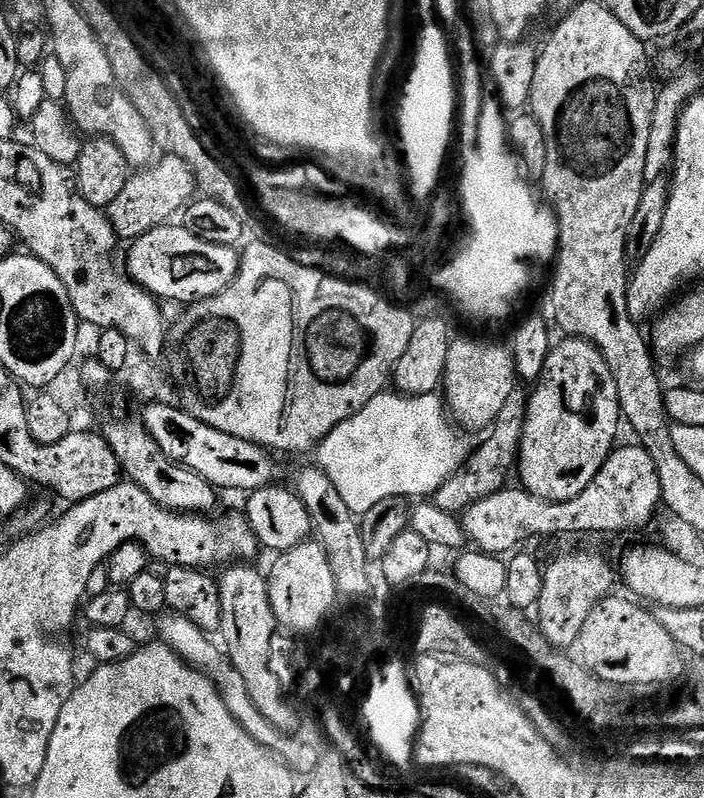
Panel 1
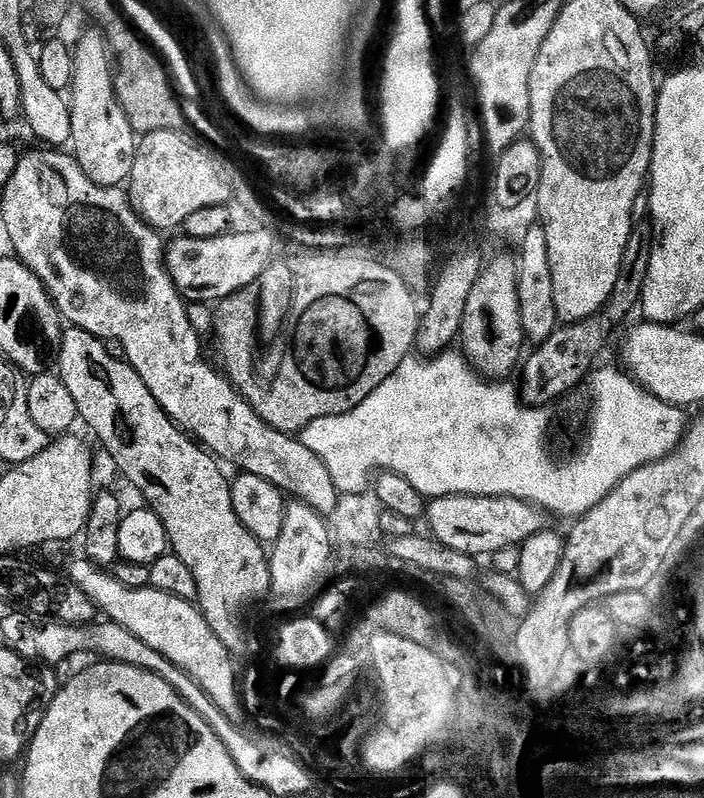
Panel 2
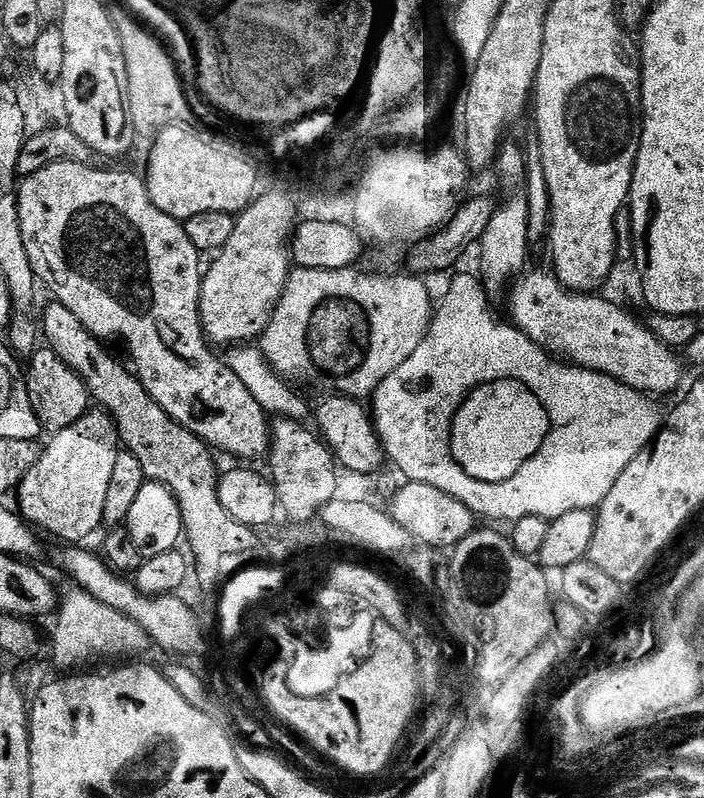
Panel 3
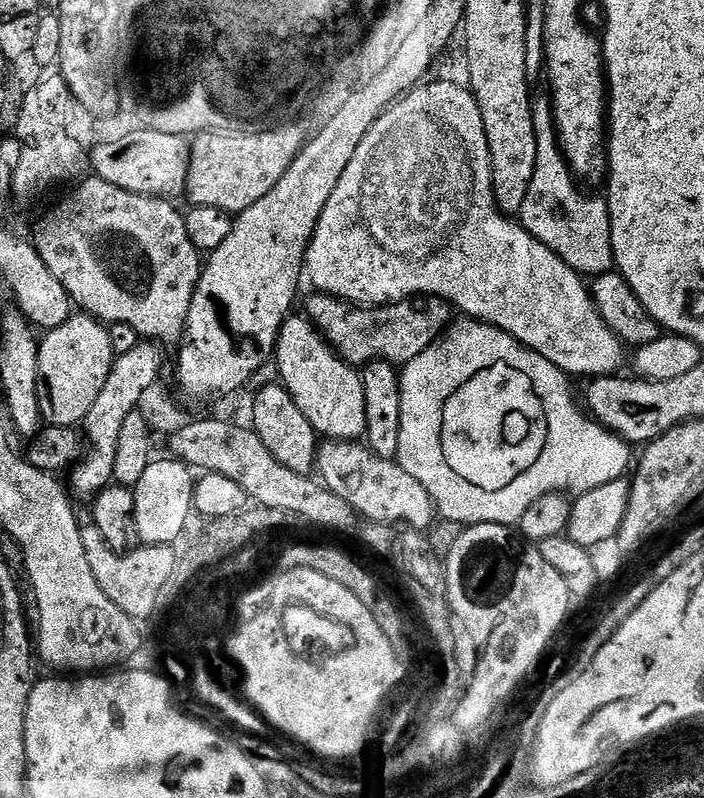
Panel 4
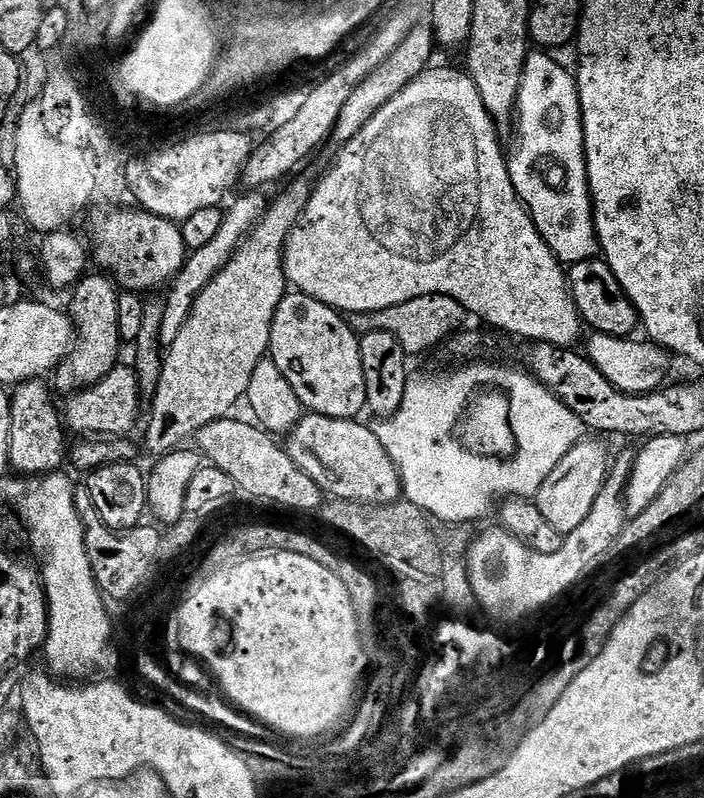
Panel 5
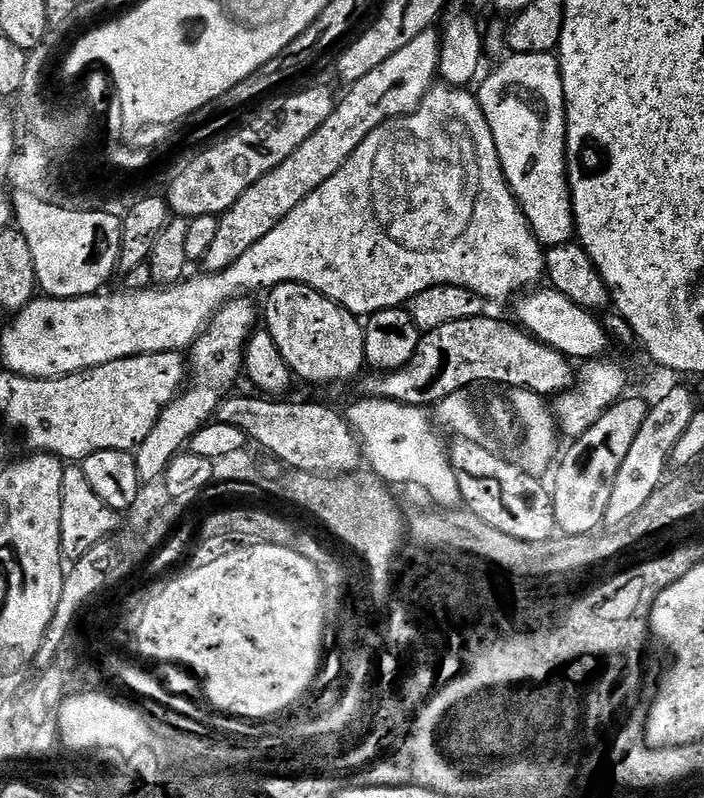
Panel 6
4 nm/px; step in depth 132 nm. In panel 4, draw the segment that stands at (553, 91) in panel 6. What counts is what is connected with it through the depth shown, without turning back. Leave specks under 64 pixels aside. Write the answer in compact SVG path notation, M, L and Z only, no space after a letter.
M537 99L532 105L532 117L538 142L538 162L534 162L534 178L530 178L530 190L526 190L526 202L522 202L518 222L530 235L538 238L542 246L554 250L554 254L558 254L558 258L581 277L603 276L614 268L607 199L603 195L587 196L576 185L579 184L577 177L573 176L560 148L551 103L547 99Z

